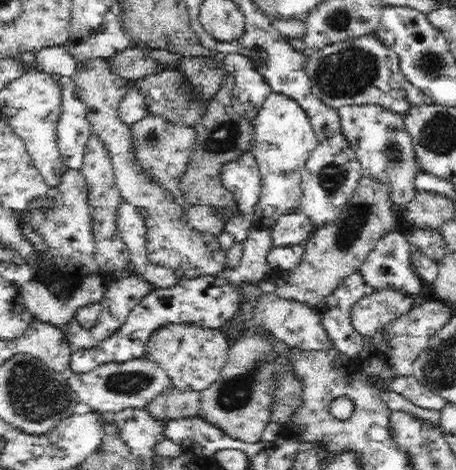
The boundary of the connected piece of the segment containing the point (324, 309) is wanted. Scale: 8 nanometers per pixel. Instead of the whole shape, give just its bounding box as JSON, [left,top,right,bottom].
[316,270,370,357]

